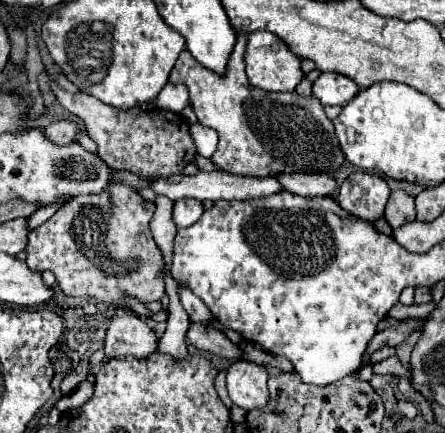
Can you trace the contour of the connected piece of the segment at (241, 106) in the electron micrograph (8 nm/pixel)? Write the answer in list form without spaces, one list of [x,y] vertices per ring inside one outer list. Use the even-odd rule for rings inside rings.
[[[239,34],[225,76],[201,66],[189,50],[179,54],[179,60],[169,76],[169,82],[181,82],[189,88],[191,106],[199,124],[209,126],[219,134],[219,146],[211,156],[215,166],[231,174],[247,176],[337,170],[345,158],[339,150],[333,122],[327,118],[323,104],[315,96],[299,96],[297,92],[263,92],[251,88],[243,62],[245,44],[245,34]]]

